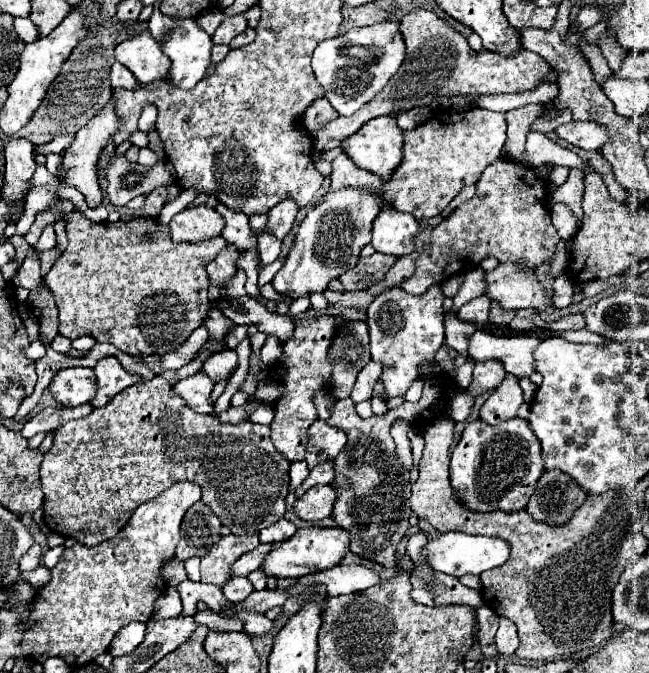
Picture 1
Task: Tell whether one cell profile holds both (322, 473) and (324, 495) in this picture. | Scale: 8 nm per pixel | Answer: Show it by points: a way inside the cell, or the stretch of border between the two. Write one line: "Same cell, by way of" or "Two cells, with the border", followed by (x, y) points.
Two cells, with the border (297, 498), (303, 496), (303, 494), (305, 494), (307, 490), (310, 490), (315, 486), (327, 485), (332, 483)

